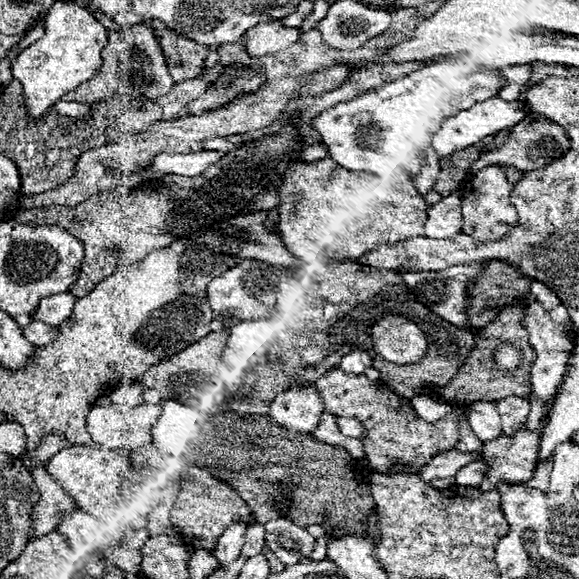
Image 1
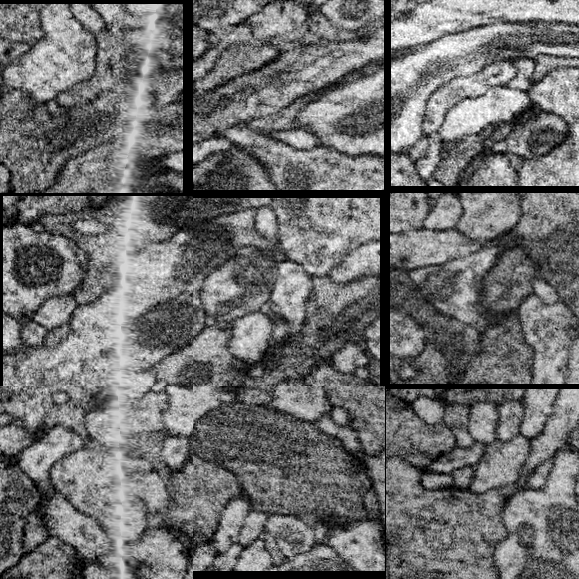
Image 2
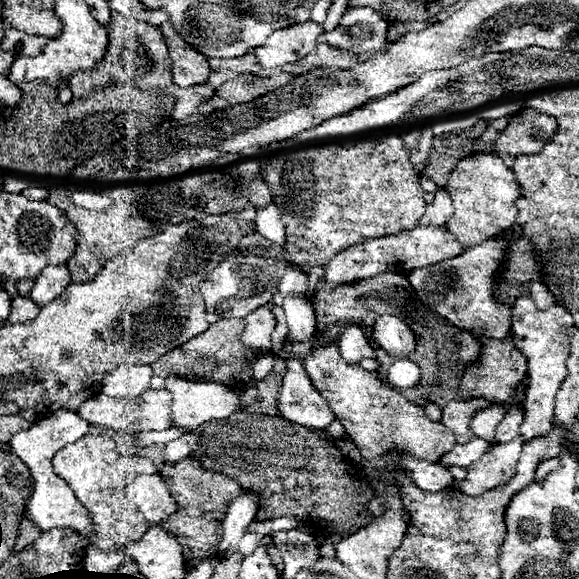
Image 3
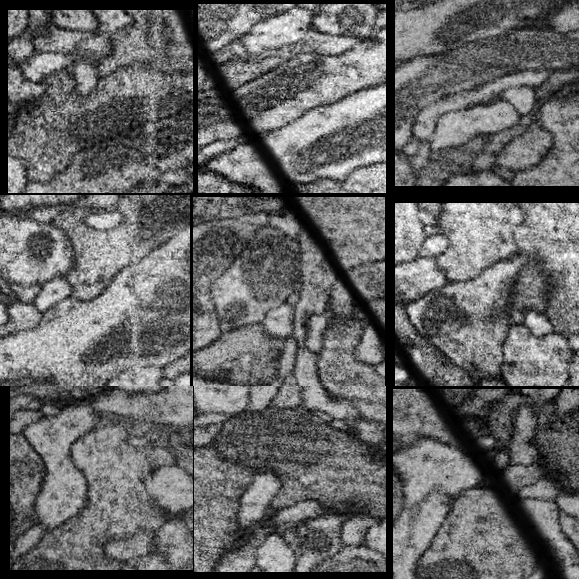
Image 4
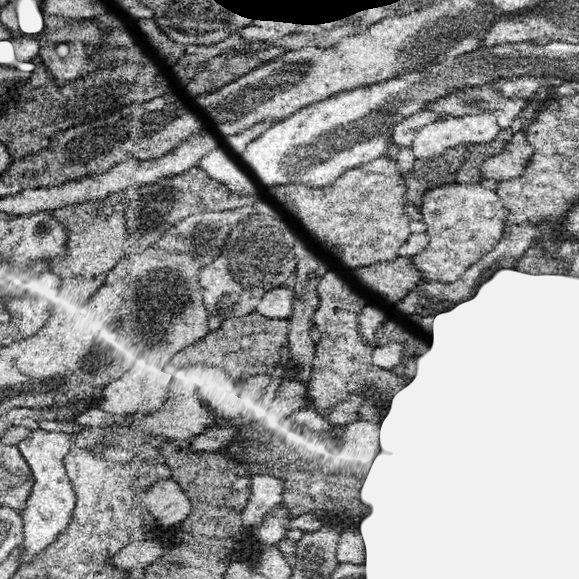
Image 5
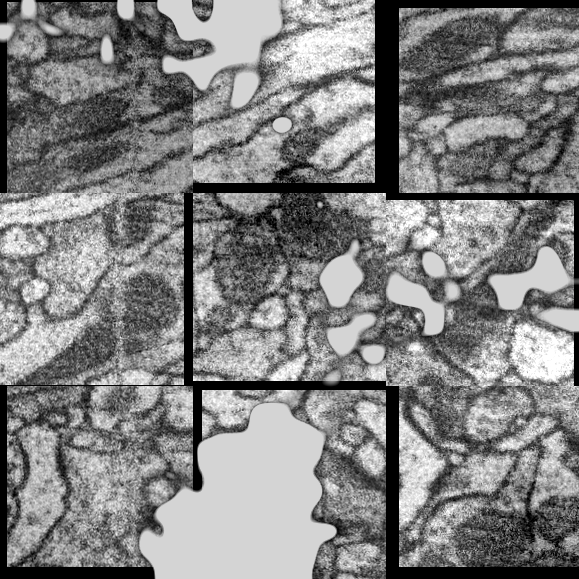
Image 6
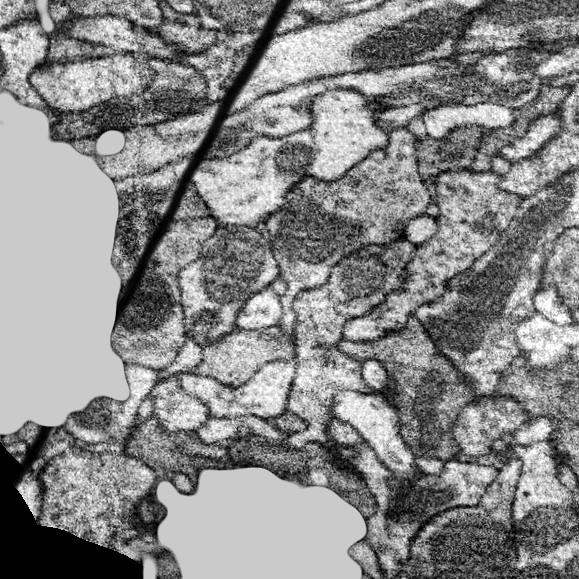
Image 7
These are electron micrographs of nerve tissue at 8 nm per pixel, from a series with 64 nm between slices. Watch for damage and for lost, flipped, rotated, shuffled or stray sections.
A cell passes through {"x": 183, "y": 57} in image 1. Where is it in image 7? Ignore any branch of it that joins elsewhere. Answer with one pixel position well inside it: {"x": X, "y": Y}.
{"x": 183, "y": 31}

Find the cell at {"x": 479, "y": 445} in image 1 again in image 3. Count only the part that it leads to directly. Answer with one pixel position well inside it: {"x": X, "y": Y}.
{"x": 457, "y": 416}

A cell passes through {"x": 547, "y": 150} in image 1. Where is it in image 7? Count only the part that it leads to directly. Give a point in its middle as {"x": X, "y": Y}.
{"x": 543, "y": 129}

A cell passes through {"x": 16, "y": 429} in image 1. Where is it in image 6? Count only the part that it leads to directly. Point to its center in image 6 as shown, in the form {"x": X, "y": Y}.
{"x": 14, "y": 425}

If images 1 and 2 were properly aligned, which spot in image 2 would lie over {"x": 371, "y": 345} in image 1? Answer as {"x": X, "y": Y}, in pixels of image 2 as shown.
{"x": 361, "y": 347}

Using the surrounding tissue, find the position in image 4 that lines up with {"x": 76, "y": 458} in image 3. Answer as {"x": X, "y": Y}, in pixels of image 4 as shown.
{"x": 95, "y": 449}

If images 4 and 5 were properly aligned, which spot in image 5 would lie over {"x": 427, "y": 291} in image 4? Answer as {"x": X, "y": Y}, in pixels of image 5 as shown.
{"x": 410, "y": 288}

